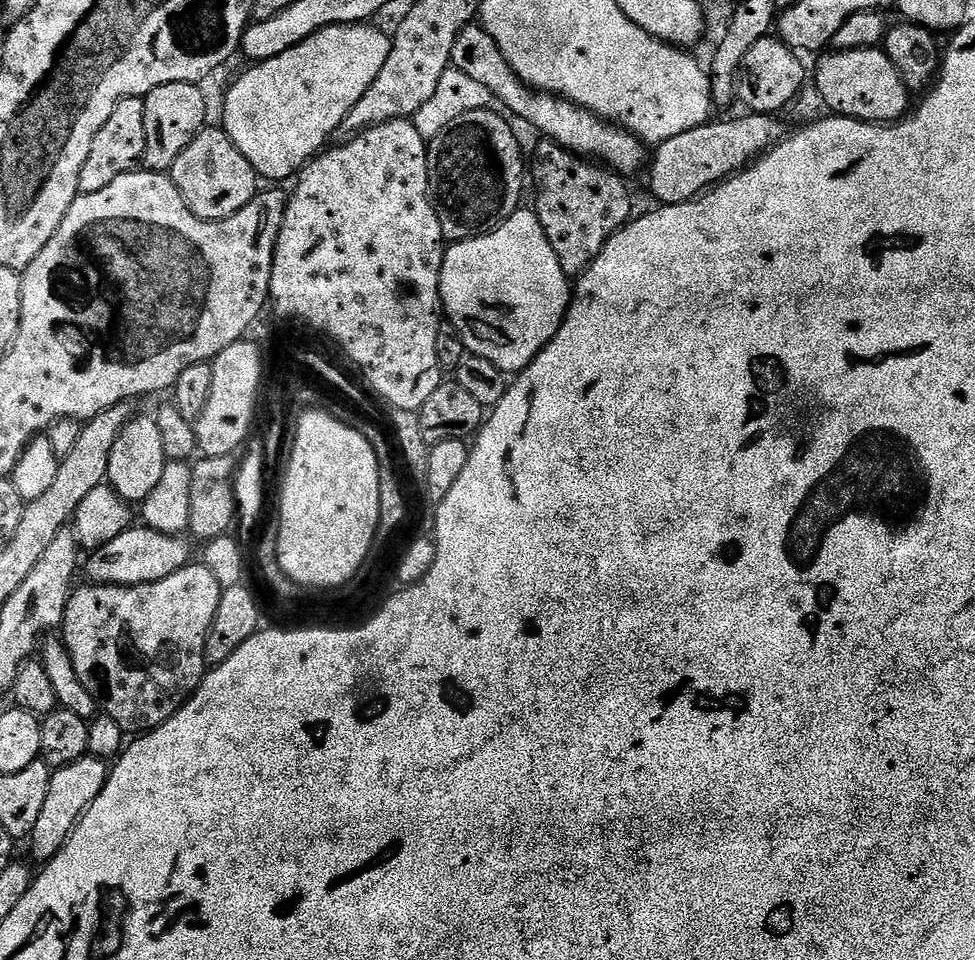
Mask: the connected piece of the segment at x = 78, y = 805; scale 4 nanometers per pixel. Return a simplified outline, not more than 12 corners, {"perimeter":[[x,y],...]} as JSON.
{"perimeter":[[89,755],[53,771],[30,837],[34,859],[61,852],[108,780]]}

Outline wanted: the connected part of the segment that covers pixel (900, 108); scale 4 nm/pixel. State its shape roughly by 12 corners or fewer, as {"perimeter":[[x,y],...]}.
{"perimeter":[[879,47],[817,60],[829,113],[895,122],[908,88]]}

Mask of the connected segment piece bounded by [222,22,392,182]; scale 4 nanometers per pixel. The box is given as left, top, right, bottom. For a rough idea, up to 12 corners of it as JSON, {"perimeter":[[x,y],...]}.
{"perimeter":[[361,22],[253,63],[222,127],[291,181],[392,49]]}

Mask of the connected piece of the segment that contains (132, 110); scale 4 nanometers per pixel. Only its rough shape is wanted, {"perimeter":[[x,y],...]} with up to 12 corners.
{"perimeter":[[126,96],[94,134],[78,186],[98,194],[146,150],[146,110]]}

